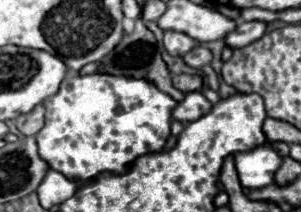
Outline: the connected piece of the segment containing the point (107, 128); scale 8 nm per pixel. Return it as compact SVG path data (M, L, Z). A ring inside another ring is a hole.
M67 76L59 86L57 94L49 96L45 102L45 128L37 134L39 154L47 164L61 172L69 180L89 180L99 172L123 172L131 160L147 152L159 152L169 138L171 112L177 102L155 88L155 84L147 84L147 80L131 80L125 76Z

